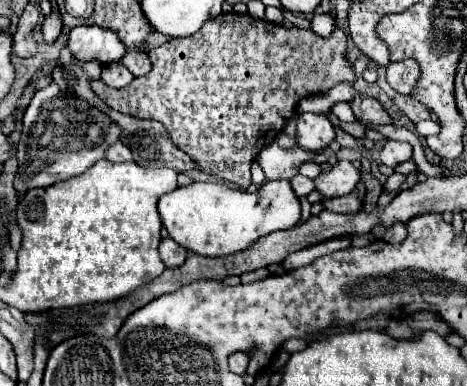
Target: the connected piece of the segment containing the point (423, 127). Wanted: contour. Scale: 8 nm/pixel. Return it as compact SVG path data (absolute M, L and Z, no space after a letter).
M420 120L416 122L416 130L420 136L432 136L432 134L438 134L440 132L440 124L438 122L432 122L432 120Z

